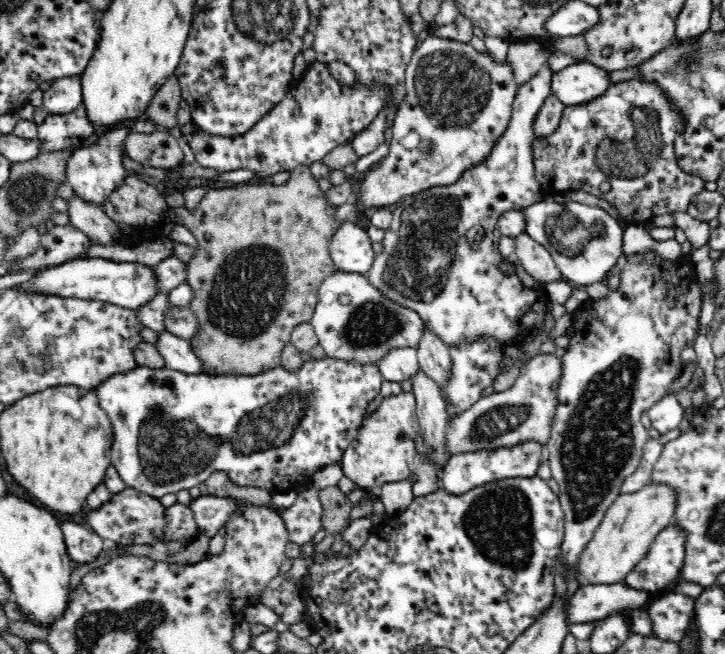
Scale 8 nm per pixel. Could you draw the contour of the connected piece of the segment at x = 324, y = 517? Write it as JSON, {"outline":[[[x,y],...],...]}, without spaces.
{"outline":[[[329,485],[317,491],[321,504],[321,523],[323,527],[329,534],[342,530],[346,526],[346,520],[348,520],[352,509],[345,493],[337,485]]]}

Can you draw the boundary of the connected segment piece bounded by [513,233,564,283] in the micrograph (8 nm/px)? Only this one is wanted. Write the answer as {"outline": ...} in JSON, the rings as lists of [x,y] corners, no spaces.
{"outline":[[[528,234],[514,236],[515,261],[540,283],[556,282],[564,279],[551,255]]]}

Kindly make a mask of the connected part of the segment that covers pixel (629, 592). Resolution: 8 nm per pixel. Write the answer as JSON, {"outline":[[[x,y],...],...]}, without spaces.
{"outline":[[[583,582],[569,600],[567,623],[592,623],[614,611],[643,608],[650,597],[650,591],[634,590],[624,582],[614,584]]]}

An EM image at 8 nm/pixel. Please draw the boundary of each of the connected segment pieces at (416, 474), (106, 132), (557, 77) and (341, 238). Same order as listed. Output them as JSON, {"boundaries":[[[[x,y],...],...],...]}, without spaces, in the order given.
{"boundaries":[[[[401,392],[397,395],[380,399],[378,406],[364,415],[358,432],[352,440],[352,445],[344,452],[340,459],[340,470],[344,477],[349,478],[356,486],[367,490],[377,491],[384,484],[402,482],[406,478],[413,480],[413,493],[416,497],[432,494],[440,489],[440,465],[429,456],[428,451],[418,453],[416,450],[416,433],[418,429],[417,414],[414,412],[414,398],[412,393]]],[[[118,123],[108,128],[99,129],[94,142],[84,143],[76,148],[67,160],[66,177],[74,193],[84,201],[102,206],[102,202],[112,194],[116,186],[129,175],[123,166],[125,138],[131,132],[130,123]]],[[[579,61],[567,67],[558,67],[552,76],[550,93],[565,105],[579,105],[599,97],[607,90],[608,71]]],[[[341,221],[339,226],[328,246],[334,266],[338,271],[366,275],[375,256],[366,230],[351,221]]]]}

